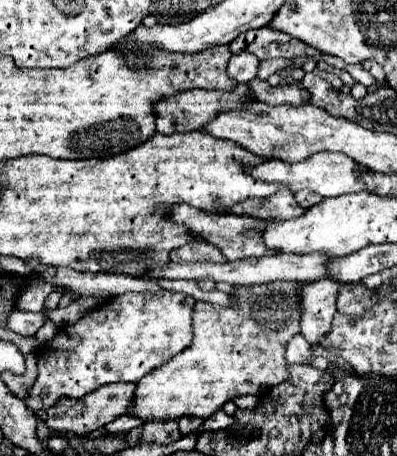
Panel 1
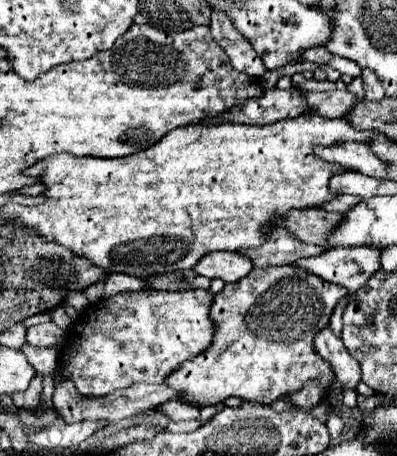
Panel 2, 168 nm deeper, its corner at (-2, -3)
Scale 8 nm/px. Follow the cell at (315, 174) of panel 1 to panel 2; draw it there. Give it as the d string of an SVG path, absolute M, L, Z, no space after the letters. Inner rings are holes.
M345 171L331 179L333 193L349 193L349 195L359 195L363 199L371 199L371 197L379 195L377 189L379 189L377 179L367 177L363 173L355 173L355 171Z

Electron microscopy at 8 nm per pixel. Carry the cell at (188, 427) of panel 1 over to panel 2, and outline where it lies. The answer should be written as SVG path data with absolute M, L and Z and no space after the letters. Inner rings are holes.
M181 399L169 401L169 403L161 405L161 407L157 407L157 411L171 417L171 421L189 421L189 419L199 417L199 407L189 403L189 401L181 401Z

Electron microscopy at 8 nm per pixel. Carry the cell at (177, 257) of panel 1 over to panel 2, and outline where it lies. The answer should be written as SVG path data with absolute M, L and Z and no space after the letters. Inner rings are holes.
M215 251L211 255L205 255L197 265L195 273L205 275L209 279L219 277L225 283L235 283L243 279L253 269L253 263L243 253L231 253L231 251Z

